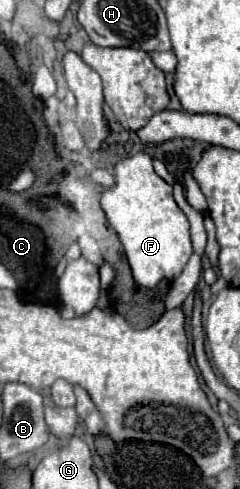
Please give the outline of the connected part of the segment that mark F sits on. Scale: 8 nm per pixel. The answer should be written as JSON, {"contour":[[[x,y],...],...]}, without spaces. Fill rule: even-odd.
{"contour":[[[145,152],[121,160],[115,166],[115,176],[117,184],[103,192],[101,206],[121,238],[135,282],[153,288],[163,278],[177,278],[193,252],[193,244],[189,238],[189,220],[173,200],[173,186],[157,176],[153,160]]]}

